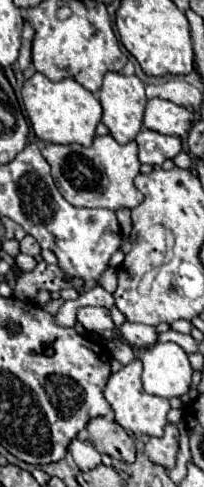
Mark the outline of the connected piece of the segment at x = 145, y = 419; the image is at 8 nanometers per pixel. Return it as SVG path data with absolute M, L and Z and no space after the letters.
M133 360L131 364L123 366L119 372L113 372L105 390L105 400L111 404L115 412L115 422L121 424L127 432L135 434L147 434L147 436L161 436L163 428L167 424L167 412L169 412L169 402L159 396L151 396L143 390L141 384L141 362Z

